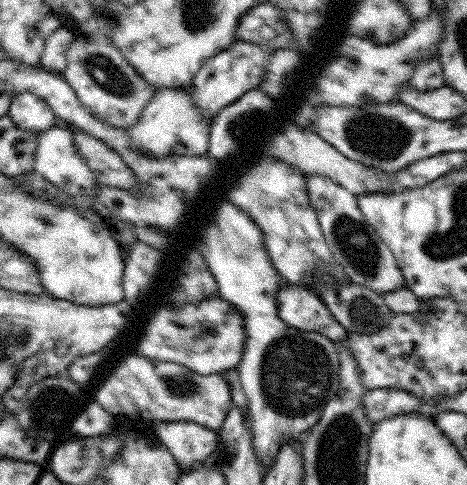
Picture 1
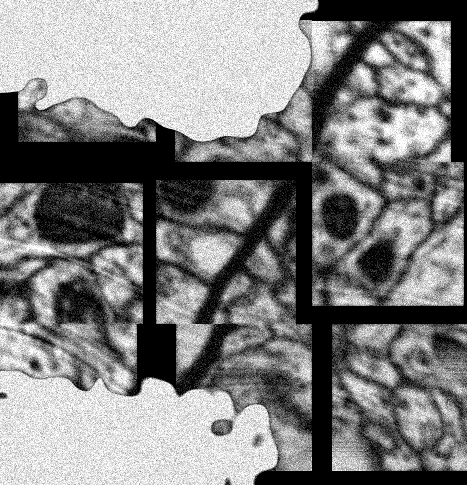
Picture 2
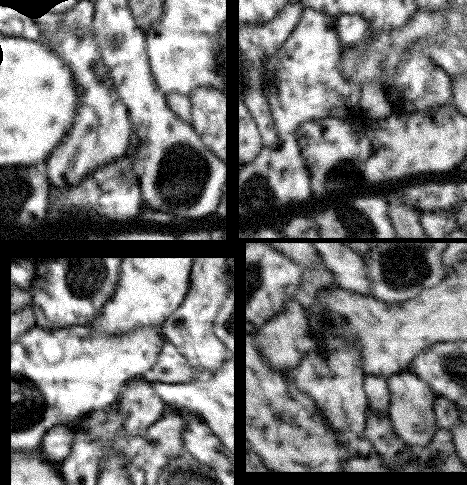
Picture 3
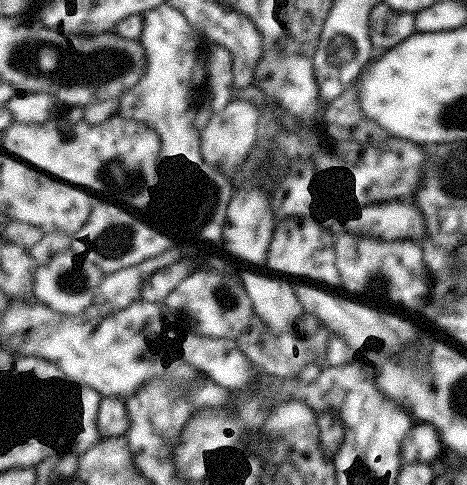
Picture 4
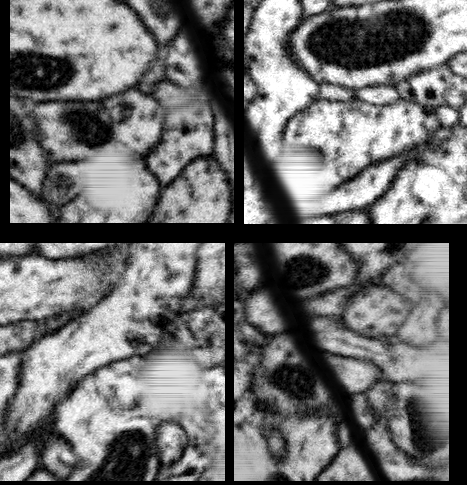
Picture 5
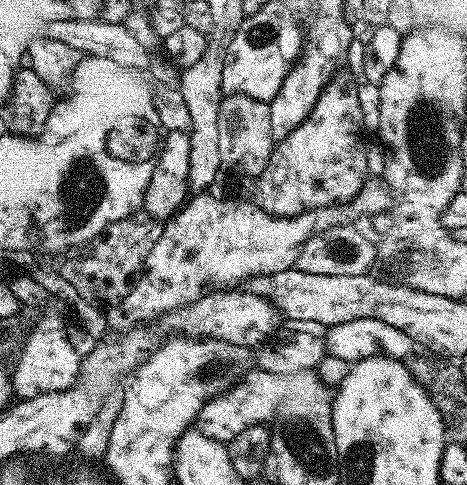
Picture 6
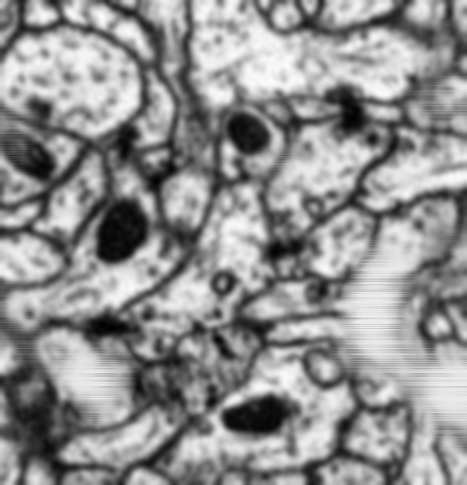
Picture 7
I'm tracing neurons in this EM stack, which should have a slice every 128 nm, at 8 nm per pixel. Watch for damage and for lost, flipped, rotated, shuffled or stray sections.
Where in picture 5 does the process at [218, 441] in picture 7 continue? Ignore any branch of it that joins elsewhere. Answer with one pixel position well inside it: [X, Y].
[286, 379]

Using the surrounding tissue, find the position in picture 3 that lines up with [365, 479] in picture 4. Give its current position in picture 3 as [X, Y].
[115, 479]

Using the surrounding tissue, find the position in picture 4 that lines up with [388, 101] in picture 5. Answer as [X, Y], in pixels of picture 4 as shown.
[61, 125]

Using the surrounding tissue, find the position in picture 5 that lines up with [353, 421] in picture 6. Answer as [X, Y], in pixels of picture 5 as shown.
[104, 80]

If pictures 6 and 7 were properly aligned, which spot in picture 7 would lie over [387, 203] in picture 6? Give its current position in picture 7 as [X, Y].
[292, 93]

